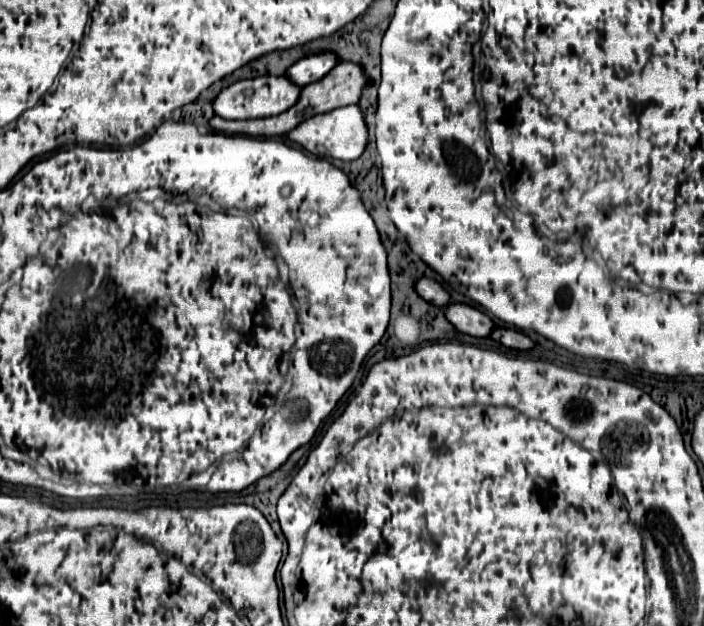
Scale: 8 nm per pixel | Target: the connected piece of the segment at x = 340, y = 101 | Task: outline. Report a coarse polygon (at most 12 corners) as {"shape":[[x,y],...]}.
{"shape":[[341,61],[303,87],[289,111],[249,121],[219,115],[211,127],[229,135],[283,137],[337,107],[359,103],[369,85],[359,63]]}

